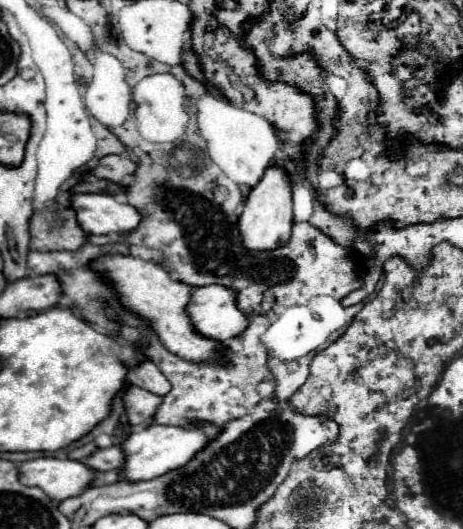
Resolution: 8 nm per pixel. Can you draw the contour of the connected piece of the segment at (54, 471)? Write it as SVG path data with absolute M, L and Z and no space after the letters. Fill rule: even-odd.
M54 457L24 461L18 471L20 483L40 487L54 501L64 501L68 497L80 495L94 479L94 471L84 463Z

